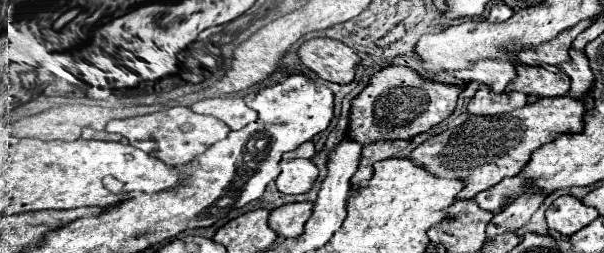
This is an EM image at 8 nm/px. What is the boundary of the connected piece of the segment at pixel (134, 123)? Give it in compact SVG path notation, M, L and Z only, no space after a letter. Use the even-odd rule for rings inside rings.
M173 107L161 113L149 113L143 117L109 121L105 131L127 137L133 147L145 151L147 155L153 155L155 159L161 159L165 165L179 167L193 161L197 155L205 153L205 149L209 149L213 143L225 139L231 129L223 121L209 115L199 115L191 111L189 107Z

